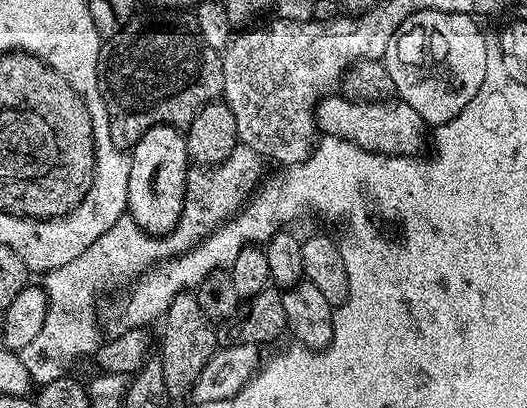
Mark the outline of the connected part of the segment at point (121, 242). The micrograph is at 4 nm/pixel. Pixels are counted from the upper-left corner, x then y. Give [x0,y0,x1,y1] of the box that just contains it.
[18,143,265,385]

